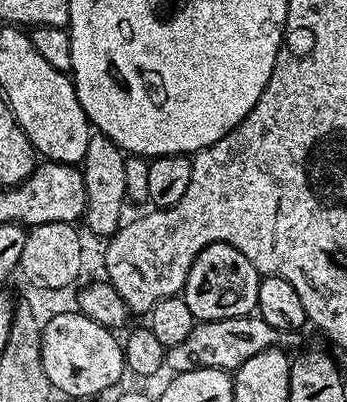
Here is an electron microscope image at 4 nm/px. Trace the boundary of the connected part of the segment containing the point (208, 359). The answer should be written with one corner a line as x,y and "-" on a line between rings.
245,316
243,318
227,318
213,322
197,321
195,328
182,340
182,344
167,347
166,366
173,375
190,372
198,368
218,368
235,372
250,356
258,356
258,352
273,348
289,348
296,342
295,333
270,328
266,320
258,316

